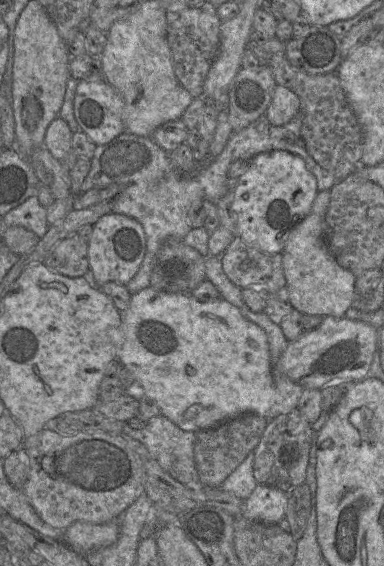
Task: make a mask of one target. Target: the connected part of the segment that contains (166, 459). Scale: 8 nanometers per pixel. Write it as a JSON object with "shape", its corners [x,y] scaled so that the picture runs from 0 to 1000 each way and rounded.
{"shape":[[[424,733],[398,737],[362,760],[344,758],[331,746],[320,751],[320,767],[370,783],[417,823],[456,848],[500,866],[534,860],[516,839],[505,809],[508,763],[479,761]]]}

